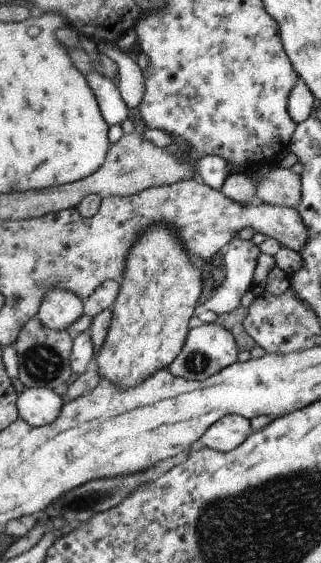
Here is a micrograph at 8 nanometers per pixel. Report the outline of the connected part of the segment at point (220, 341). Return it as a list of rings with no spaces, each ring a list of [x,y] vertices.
[[[217,321],[211,323],[200,323],[191,329],[190,336],[187,337],[186,344],[183,345],[179,357],[166,367],[175,377],[183,377],[187,380],[209,379],[219,371],[237,363],[238,348],[235,338],[229,330],[225,329]]]

